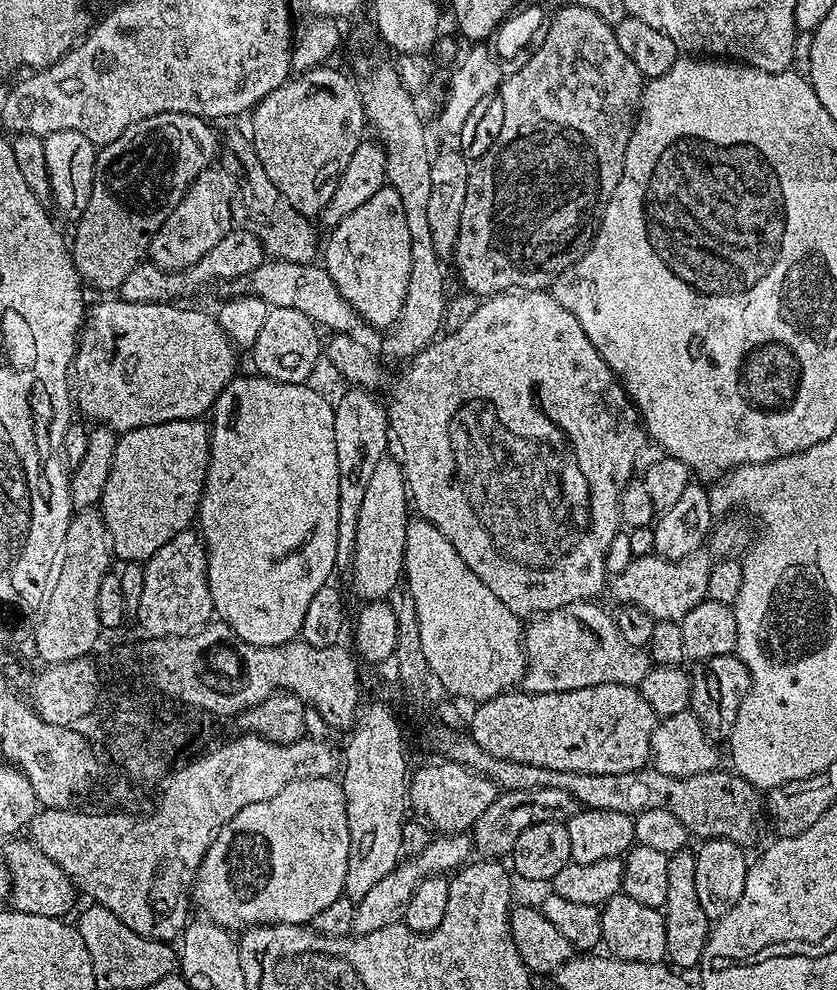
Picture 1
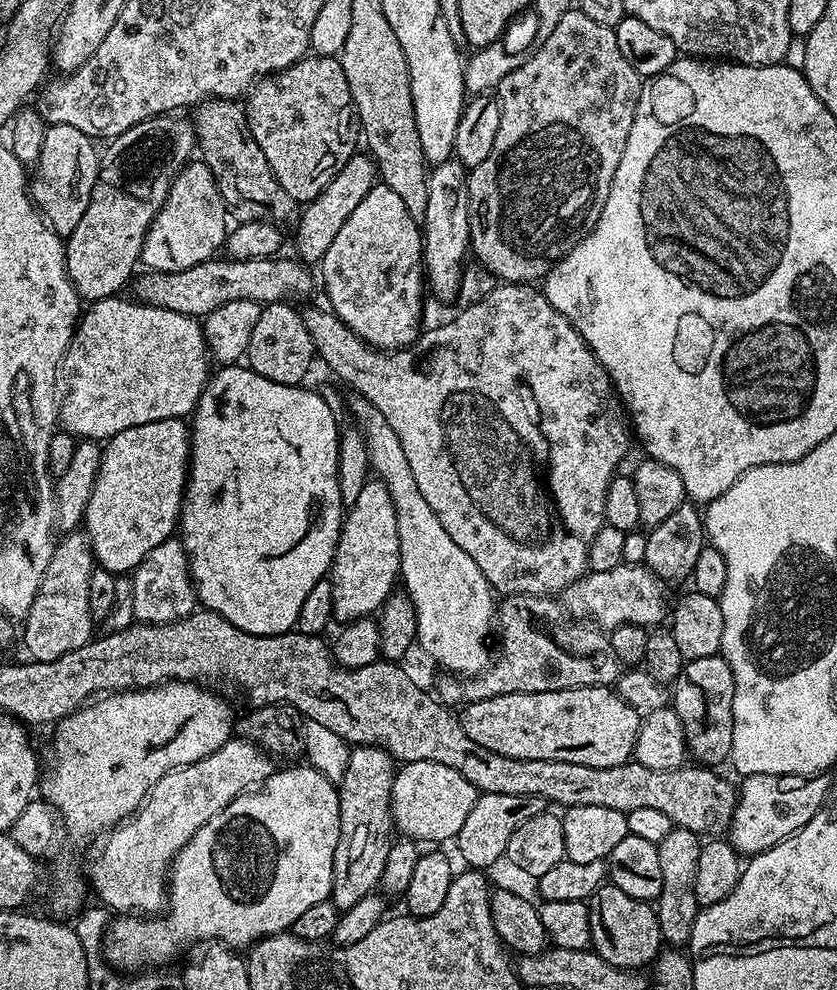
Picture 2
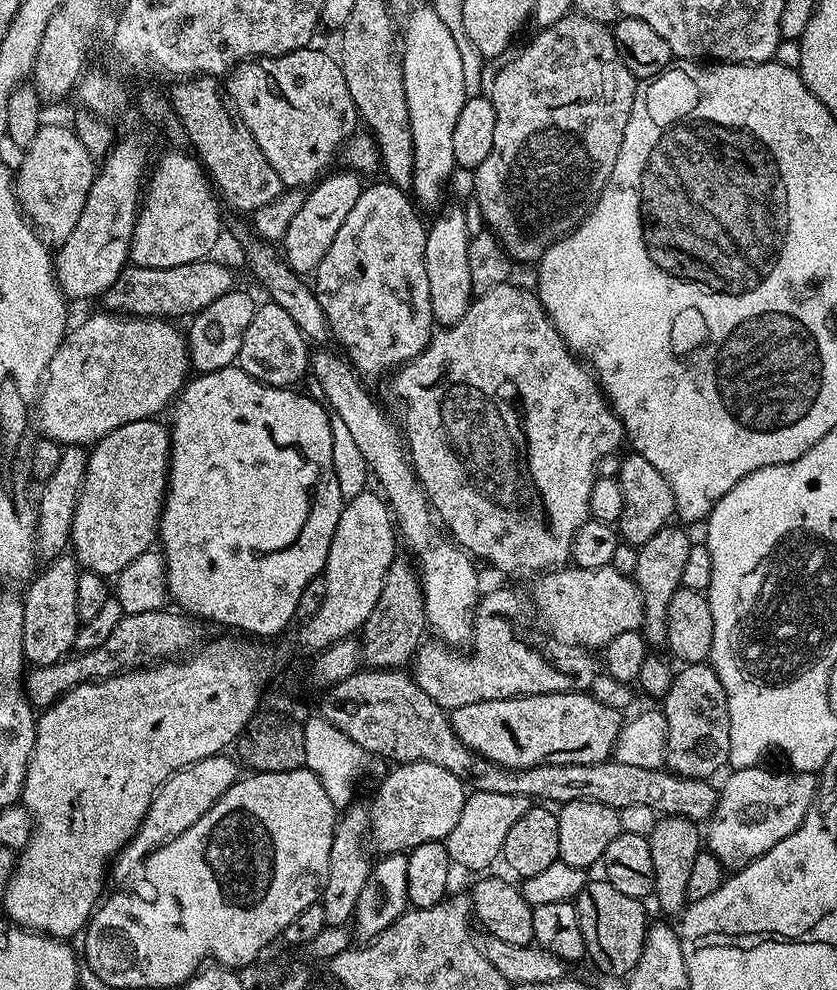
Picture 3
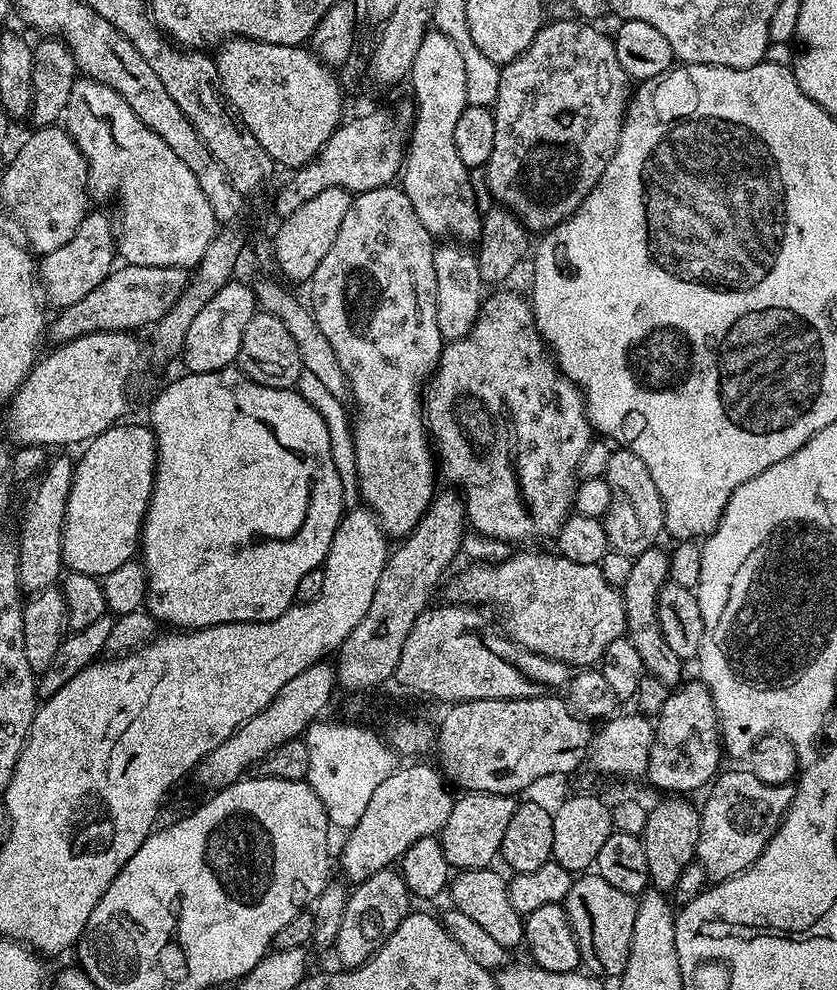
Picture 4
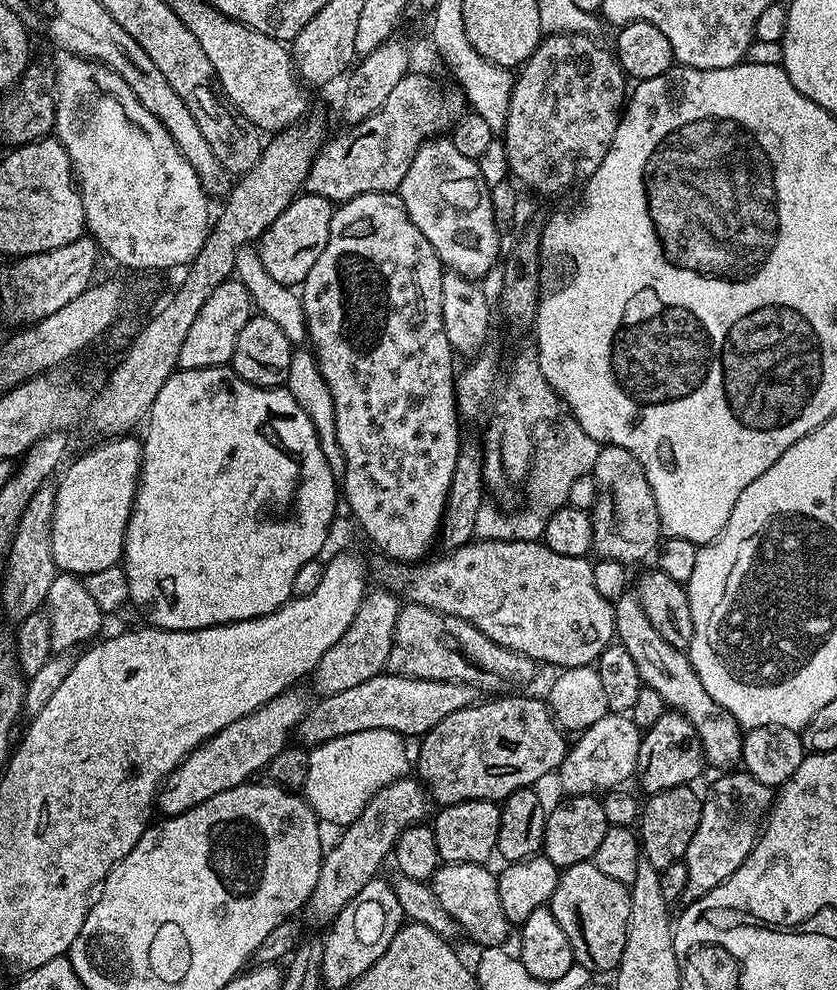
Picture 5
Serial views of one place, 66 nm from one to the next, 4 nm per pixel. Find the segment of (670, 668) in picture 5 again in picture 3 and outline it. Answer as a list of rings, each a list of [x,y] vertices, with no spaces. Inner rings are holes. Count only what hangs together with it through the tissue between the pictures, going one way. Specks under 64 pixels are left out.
[[[669,526],[658,530],[650,542],[639,545],[638,566],[634,573],[636,585],[640,588],[644,603],[644,623],[642,635],[649,645],[663,645],[668,639],[668,607],[670,598],[682,586],[682,570],[686,567],[686,558],[690,554],[693,537],[690,538],[680,528]]]

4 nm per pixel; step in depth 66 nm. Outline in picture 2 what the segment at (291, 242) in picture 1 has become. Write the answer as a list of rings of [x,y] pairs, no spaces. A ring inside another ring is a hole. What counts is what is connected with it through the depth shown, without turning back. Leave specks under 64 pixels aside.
[[[213,98],[195,105],[191,113],[192,131],[196,134],[199,159],[214,174],[218,190],[224,199],[227,215],[233,221],[245,224],[255,220],[267,220],[277,226],[291,225],[298,216],[297,201],[282,190],[262,146],[254,142],[254,134],[248,129],[248,118],[236,100]]]

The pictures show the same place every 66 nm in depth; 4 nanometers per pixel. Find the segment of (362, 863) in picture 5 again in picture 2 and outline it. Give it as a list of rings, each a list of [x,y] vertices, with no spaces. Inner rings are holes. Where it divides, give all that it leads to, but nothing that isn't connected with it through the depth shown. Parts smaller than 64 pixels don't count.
[[[410,762],[396,773],[392,787],[392,822],[401,837],[423,840],[455,841],[458,830],[466,823],[478,793],[458,770],[442,766],[438,762]]]

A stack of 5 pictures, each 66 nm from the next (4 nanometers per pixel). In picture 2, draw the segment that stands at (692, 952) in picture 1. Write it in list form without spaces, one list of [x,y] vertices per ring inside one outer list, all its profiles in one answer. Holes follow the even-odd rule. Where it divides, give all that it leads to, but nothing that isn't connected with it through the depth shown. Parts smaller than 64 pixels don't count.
[[[672,827],[670,834],[656,845],[658,867],[662,869],[662,894],[654,901],[656,917],[660,923],[660,938],[668,946],[687,945],[694,918],[701,906],[694,894],[694,873],[698,871],[698,854],[702,840],[699,835],[685,828]]]

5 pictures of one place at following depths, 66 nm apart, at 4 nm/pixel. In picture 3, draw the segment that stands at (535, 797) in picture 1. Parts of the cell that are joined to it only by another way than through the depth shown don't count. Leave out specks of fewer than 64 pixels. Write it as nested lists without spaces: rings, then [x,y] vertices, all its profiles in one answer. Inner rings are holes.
[[[473,791],[465,795],[462,815],[454,825],[454,830],[450,830],[446,841],[453,865],[457,869],[469,868],[472,872],[483,873],[488,870],[483,868],[488,868],[495,860],[501,859],[506,834],[510,834],[514,822],[518,822],[518,818],[522,818],[522,814],[526,814],[529,807],[529,797],[522,794],[490,794]]]

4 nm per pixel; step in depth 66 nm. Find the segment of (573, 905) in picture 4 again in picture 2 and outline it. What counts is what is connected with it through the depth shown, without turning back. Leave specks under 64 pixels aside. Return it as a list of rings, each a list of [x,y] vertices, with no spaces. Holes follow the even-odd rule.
[[[610,882],[600,885],[600,888],[587,901],[590,914],[590,934],[592,948],[610,966],[629,970],[644,970],[653,963],[662,951],[660,938],[660,923],[656,917],[655,907],[647,900],[630,898],[630,894],[622,894],[618,886]]]

